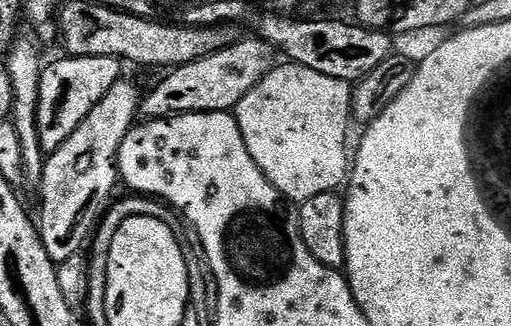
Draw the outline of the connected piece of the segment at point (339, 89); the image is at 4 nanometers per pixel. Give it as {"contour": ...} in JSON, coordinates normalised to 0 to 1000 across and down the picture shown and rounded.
{"contour":[[[569,190],[556,196],[554,209],[550,199],[532,212],[491,282],[477,288],[477,301],[468,313],[462,334],[462,353],[466,359],[466,383],[470,387],[470,411],[477,411],[477,448],[485,448],[485,472],[493,472],[501,509],[509,509],[509,521],[519,534],[523,558],[534,564],[536,580],[562,617],[589,620],[603,607],[618,607],[618,595],[661,589],[679,561],[681,466],[677,479],[677,402],[683,399],[685,380],[689,383],[689,359],[685,353],[685,288],[689,270],[683,255],[669,248],[665,239],[646,239],[640,227],[622,227],[601,202]]]}

